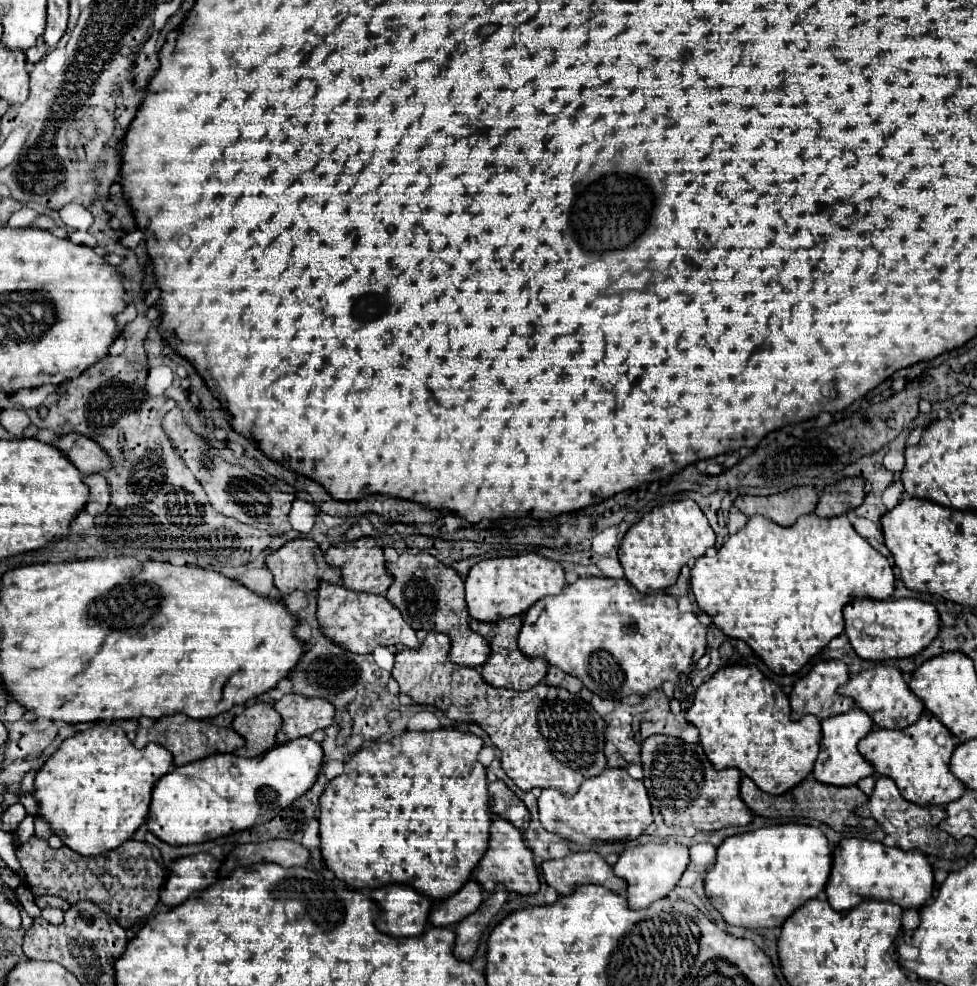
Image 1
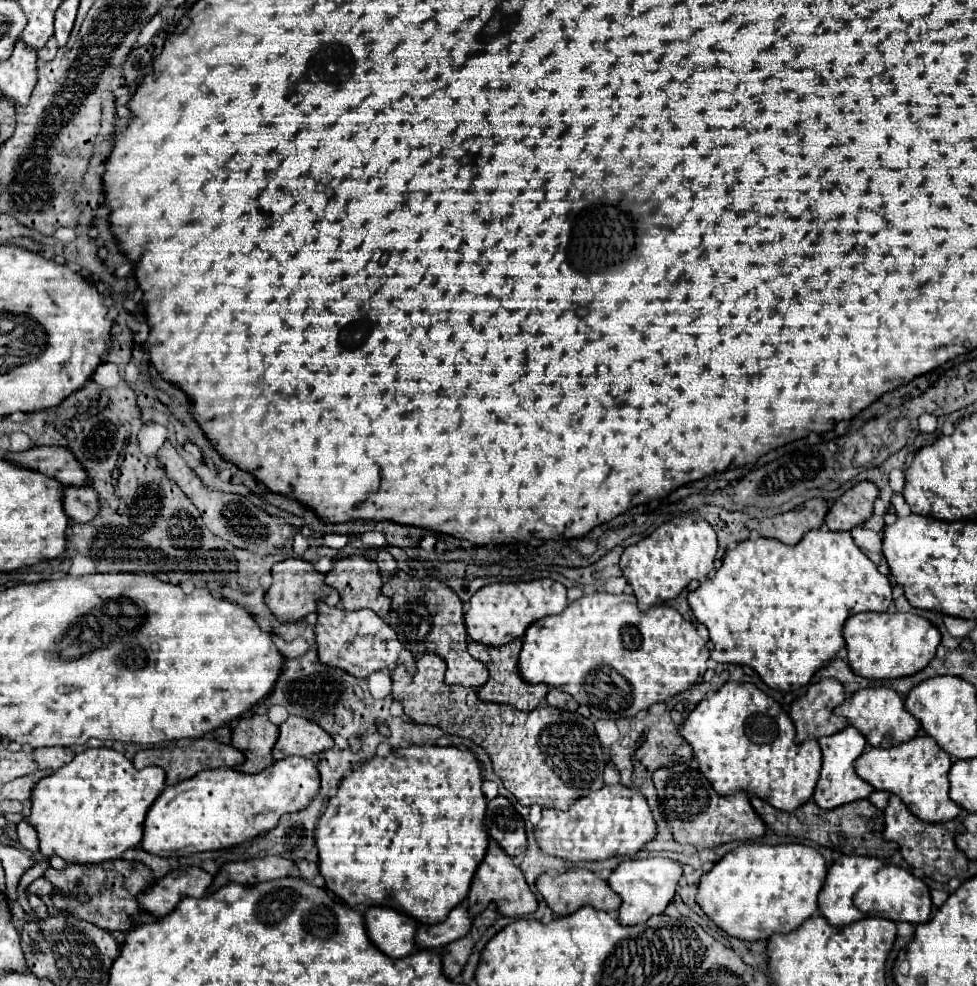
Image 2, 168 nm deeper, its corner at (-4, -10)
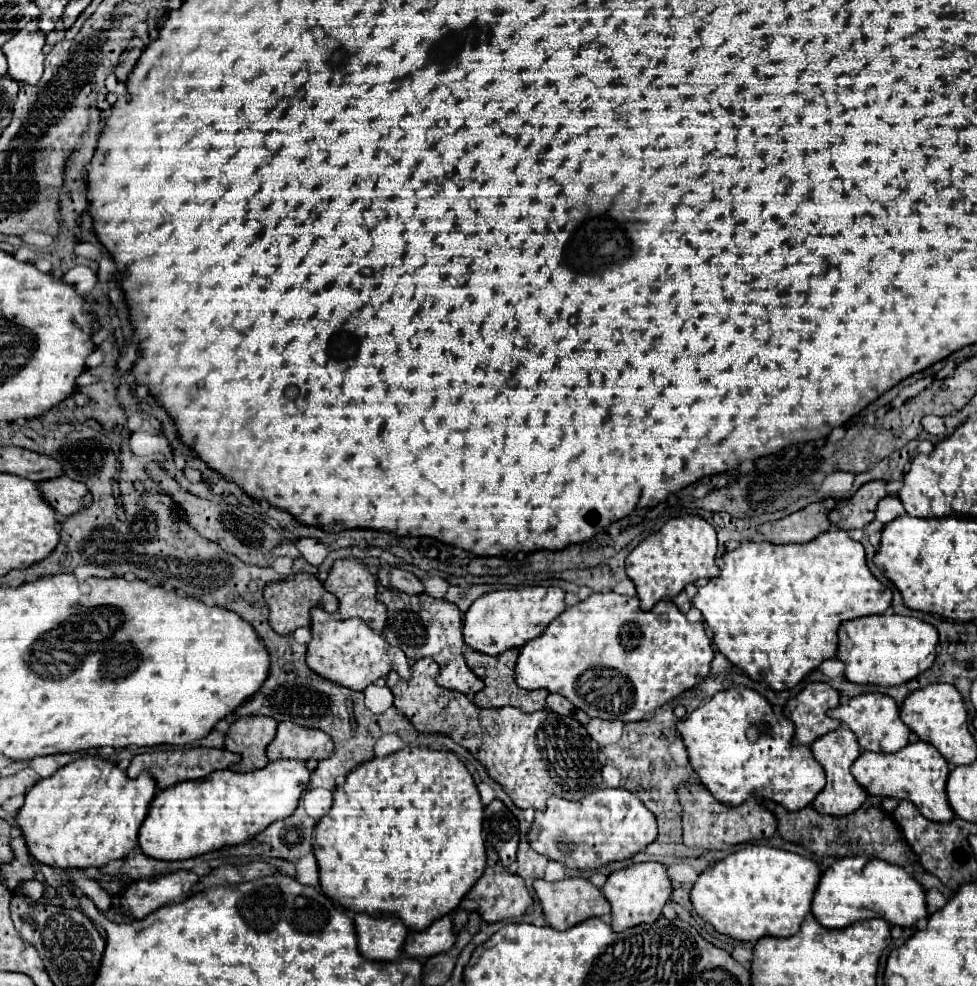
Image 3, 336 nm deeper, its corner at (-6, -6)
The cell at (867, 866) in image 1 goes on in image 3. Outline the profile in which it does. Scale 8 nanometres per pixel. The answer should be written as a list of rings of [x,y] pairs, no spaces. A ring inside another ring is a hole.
[[[866,856],[840,858],[822,874],[814,892],[812,914],[828,930],[840,930],[872,918],[884,918],[890,926],[908,928],[928,916],[924,888],[904,868]]]

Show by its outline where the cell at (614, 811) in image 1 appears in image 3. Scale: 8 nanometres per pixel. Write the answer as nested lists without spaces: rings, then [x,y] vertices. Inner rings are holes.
[[[598,788],[578,802],[548,796],[548,808],[536,812],[528,830],[532,850],[566,868],[596,870],[616,860],[632,858],[658,836],[654,814],[624,788]]]

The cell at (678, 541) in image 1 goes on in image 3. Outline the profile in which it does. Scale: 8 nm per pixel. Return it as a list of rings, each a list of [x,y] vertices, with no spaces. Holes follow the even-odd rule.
[[[684,514],[668,520],[662,530],[648,536],[640,542],[626,558],[626,574],[632,578],[638,590],[640,606],[644,612],[660,600],[672,600],[678,596],[686,584],[700,578],[716,578],[720,568],[714,562],[716,558],[716,532],[700,516]]]

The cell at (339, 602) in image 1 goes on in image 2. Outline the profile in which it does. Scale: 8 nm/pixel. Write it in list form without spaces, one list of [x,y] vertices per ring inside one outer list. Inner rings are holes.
[[[318,602],[318,622],[316,622],[316,644],[320,662],[328,666],[338,666],[358,678],[368,678],[376,670],[392,670],[396,664],[404,664],[410,672],[416,670],[416,660],[410,650],[402,646],[392,626],[388,626],[372,610],[344,610],[340,606],[328,606]]]

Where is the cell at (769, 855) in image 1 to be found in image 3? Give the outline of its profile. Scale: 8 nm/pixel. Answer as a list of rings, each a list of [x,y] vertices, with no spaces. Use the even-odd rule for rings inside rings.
[[[746,846],[706,868],[692,886],[690,902],[704,922],[734,940],[756,942],[764,936],[786,938],[800,930],[804,916],[810,912],[818,880],[818,866],[800,854],[772,846]]]

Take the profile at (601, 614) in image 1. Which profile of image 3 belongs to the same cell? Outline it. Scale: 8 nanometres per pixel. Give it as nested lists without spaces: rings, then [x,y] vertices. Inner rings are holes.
[[[596,592],[584,602],[566,608],[540,638],[520,648],[514,680],[524,690],[544,688],[560,694],[590,718],[638,722],[682,692],[698,686],[710,674],[712,658],[714,650],[704,632],[704,624],[688,622],[672,600],[660,600],[650,612],[644,612],[640,610],[638,598],[620,596],[616,592]]]

